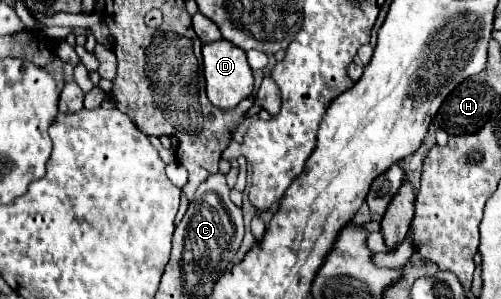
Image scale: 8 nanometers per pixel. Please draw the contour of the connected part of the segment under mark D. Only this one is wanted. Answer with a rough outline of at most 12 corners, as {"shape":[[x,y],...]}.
{"shape":[[227,40],[203,46],[209,102],[235,108],[253,92],[241,48]]}

